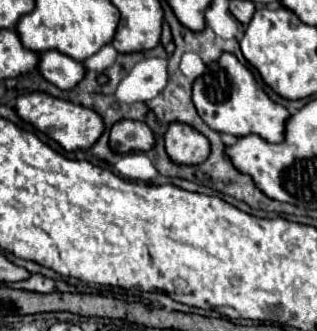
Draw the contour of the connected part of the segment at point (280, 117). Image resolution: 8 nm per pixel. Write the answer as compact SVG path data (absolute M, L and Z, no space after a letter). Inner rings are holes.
M223 53L217 61L207 65L207 71L201 77L195 79L193 103L201 119L217 133L235 137L259 135L269 143L281 143L281 139L285 139L285 119L289 119L289 111L261 89L253 71L233 53Z

